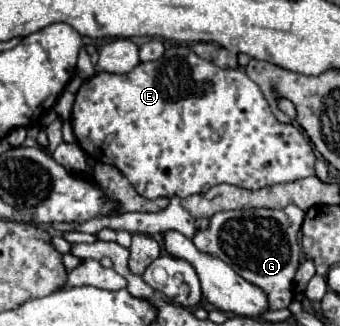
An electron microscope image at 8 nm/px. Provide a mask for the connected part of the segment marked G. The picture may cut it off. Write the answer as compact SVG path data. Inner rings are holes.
M290 204L280 210L258 208L258 210L232 210L216 212L210 218L206 230L198 230L192 238L200 252L224 260L232 270L236 270L244 280L260 286L268 294L270 310L288 308L294 298L294 276L300 265L301 246L298 230L301 229L304 212ZM244 242L266 242L264 246L254 246L256 252L244 252Z

